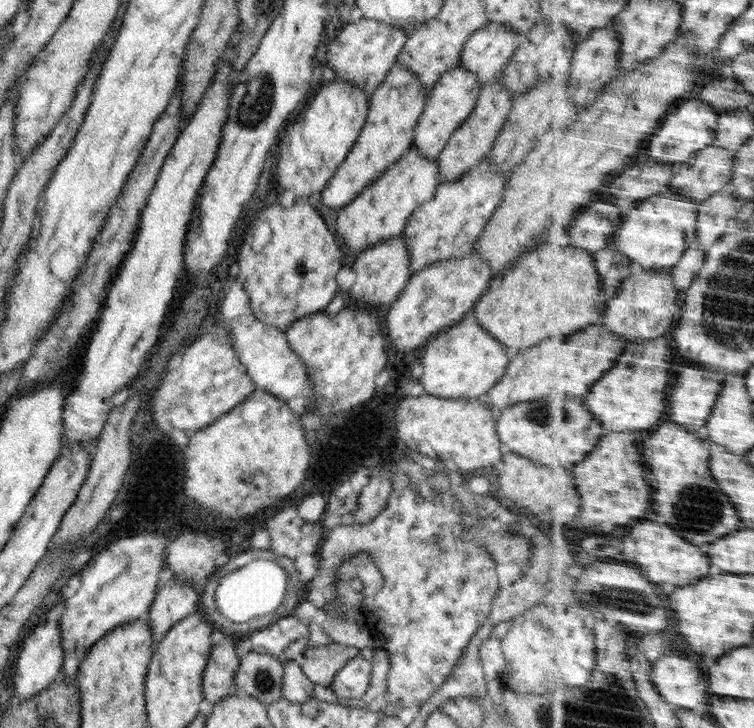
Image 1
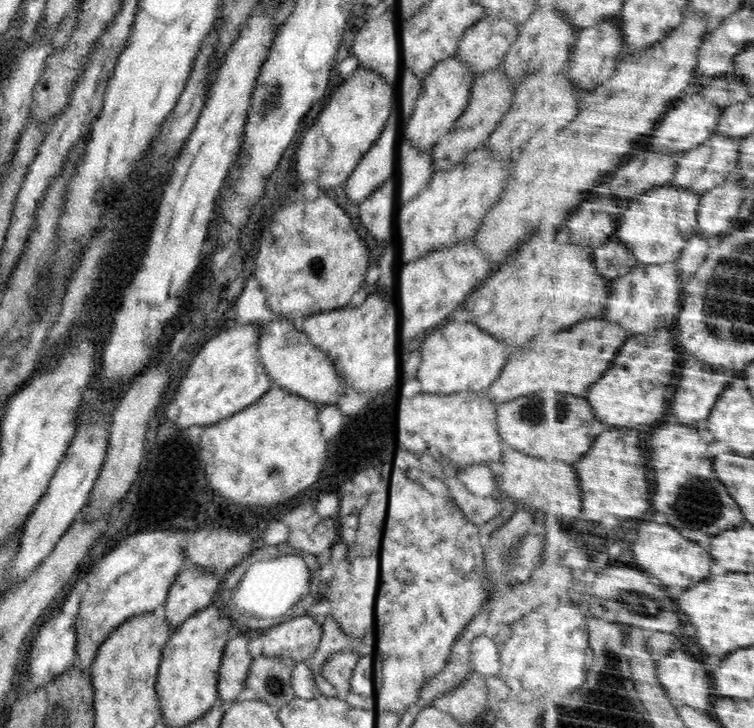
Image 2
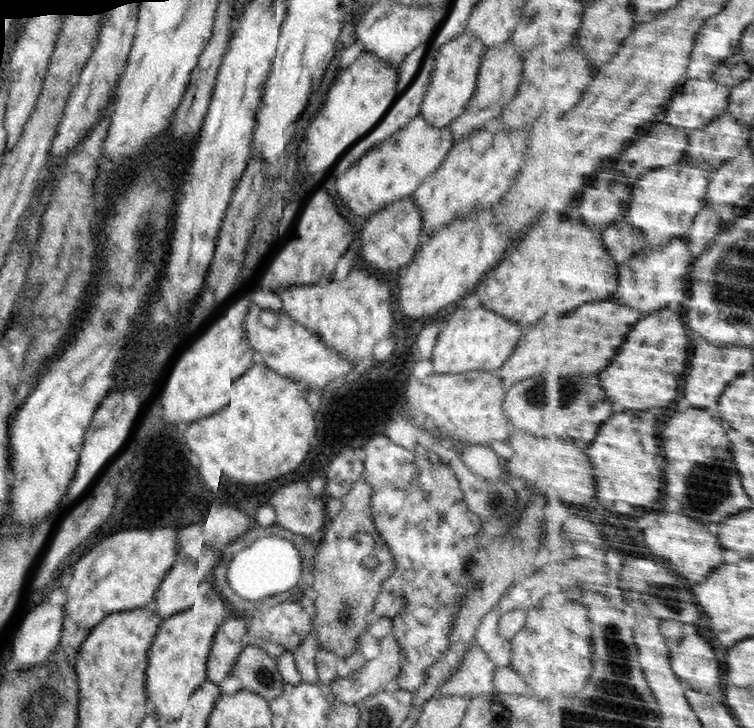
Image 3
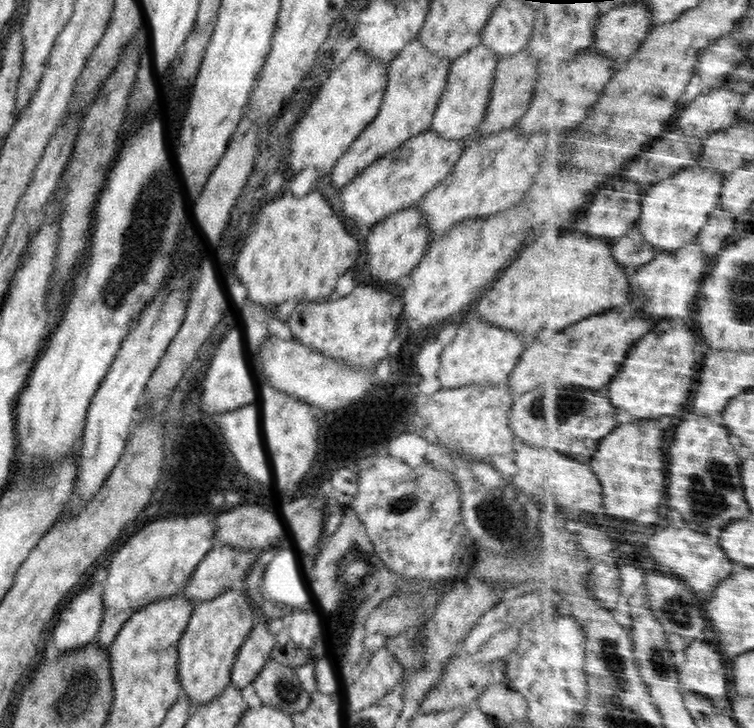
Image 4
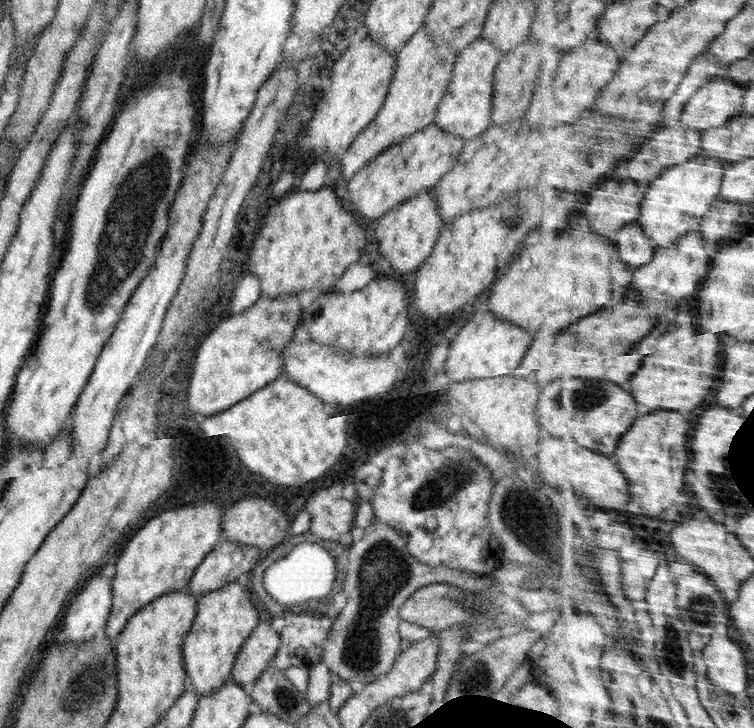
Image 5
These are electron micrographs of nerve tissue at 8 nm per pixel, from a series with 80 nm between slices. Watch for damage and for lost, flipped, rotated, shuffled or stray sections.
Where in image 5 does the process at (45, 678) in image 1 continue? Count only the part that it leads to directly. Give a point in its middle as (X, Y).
(88, 616)

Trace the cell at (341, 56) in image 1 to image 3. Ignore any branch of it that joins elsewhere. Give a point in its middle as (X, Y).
(391, 31)

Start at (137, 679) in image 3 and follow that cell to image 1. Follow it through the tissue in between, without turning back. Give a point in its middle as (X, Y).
(111, 678)

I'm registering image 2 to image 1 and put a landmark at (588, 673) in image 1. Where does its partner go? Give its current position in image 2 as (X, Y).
(582, 673)

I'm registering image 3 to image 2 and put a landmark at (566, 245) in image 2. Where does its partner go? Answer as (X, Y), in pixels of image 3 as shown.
(570, 231)

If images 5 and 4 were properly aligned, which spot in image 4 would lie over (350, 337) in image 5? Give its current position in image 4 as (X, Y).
(346, 339)

